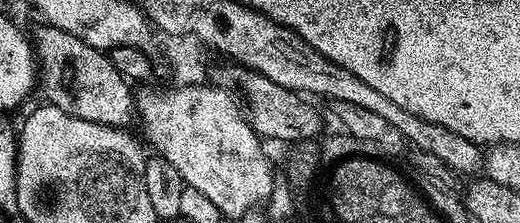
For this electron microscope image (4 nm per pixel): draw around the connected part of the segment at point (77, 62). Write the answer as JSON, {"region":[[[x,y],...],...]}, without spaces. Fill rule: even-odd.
{"region":[[[43,25],[43,28],[33,35],[33,45],[39,60],[41,91],[43,87],[46,102],[50,106],[60,108],[62,112],[69,113],[73,117],[81,117],[85,121],[97,121],[110,127],[128,126],[127,122],[136,114],[135,95],[132,84],[124,79],[121,73],[117,73],[117,69],[113,69],[110,54],[91,48],[85,41],[50,25]]]}

